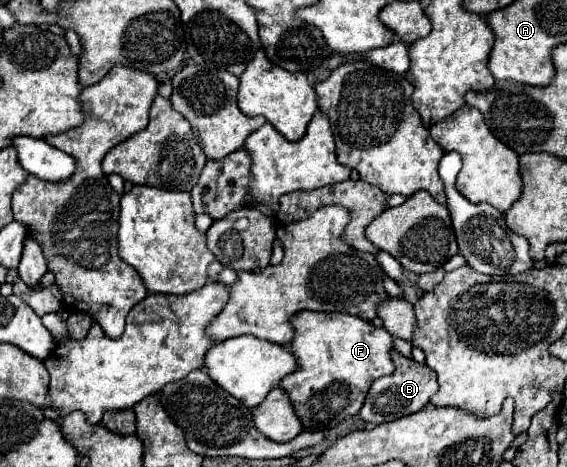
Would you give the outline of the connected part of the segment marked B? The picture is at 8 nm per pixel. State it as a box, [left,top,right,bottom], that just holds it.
[359,352,439,424]

